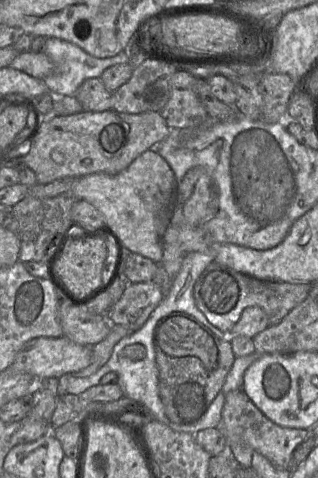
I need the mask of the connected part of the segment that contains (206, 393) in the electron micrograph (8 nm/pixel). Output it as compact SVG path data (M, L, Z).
M170 313L157 322L155 359L159 377L159 395L168 419L178 425L199 422L221 392L236 356L228 339L219 338L197 319Z

